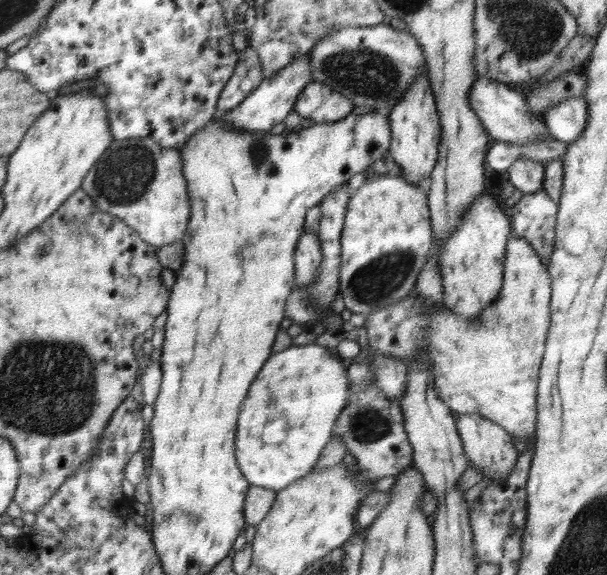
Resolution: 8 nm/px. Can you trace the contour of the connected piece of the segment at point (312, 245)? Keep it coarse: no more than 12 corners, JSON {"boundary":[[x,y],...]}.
{"boundary":[[304,230],[294,250],[295,284],[318,278],[318,234]]}

